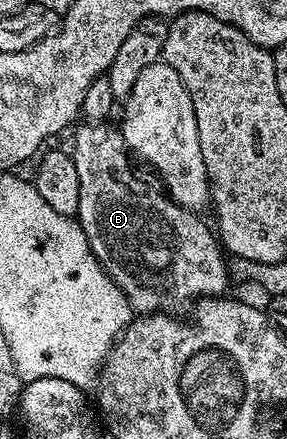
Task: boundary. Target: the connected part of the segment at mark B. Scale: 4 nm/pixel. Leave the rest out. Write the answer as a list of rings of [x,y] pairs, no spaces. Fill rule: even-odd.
[[[82,122],[73,129],[75,132],[72,155],[76,166],[76,179],[80,181],[80,202],[76,219],[88,238],[92,254],[112,278],[112,282],[116,282],[116,286],[128,298],[135,313],[170,314],[178,310],[174,308],[180,307],[181,304],[190,306],[203,298],[221,297],[226,288],[228,260],[215,229],[211,225],[209,228],[198,217],[201,215],[197,211],[181,208],[157,183],[149,184],[134,173],[134,168],[130,165],[132,156],[122,133],[112,125],[110,122]]]

